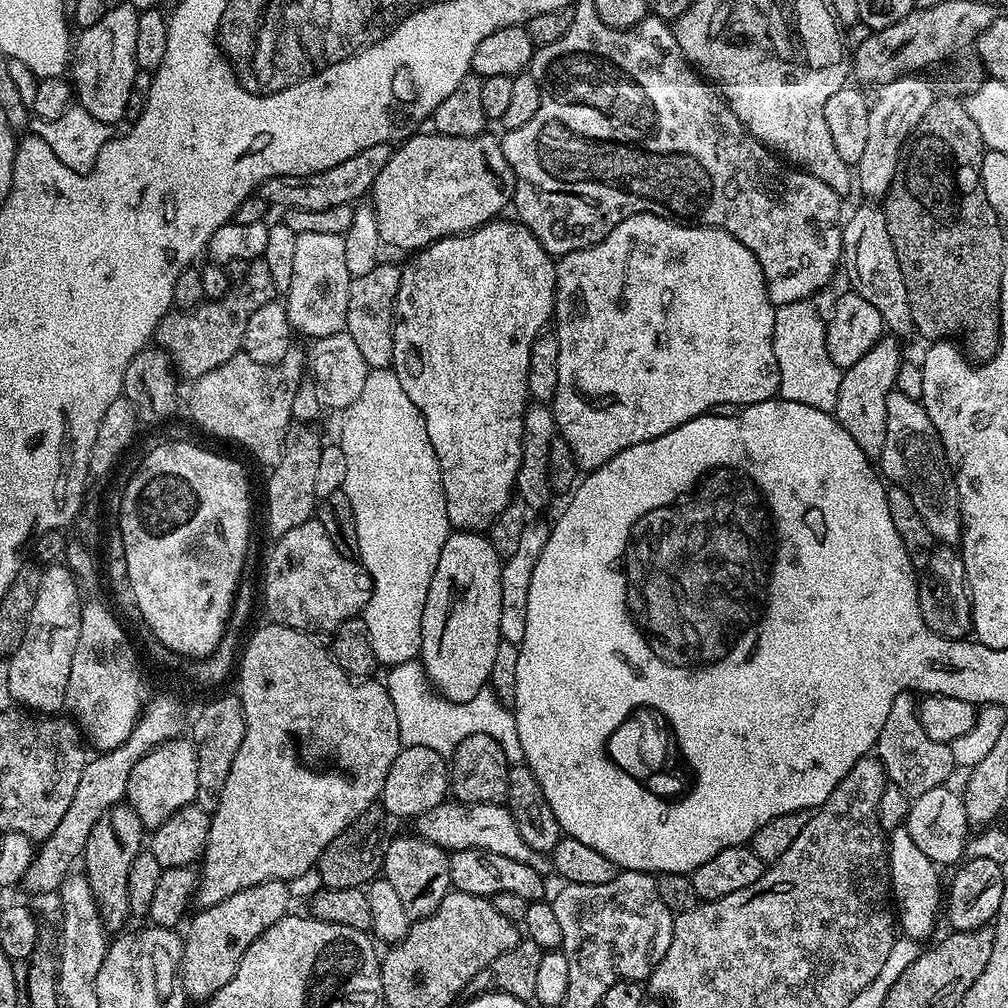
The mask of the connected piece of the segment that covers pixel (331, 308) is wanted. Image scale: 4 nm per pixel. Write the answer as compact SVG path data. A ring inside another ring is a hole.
M302 234L297 236L294 274L286 293L288 320L297 333L311 338L345 331L346 302L354 277L346 268L345 241L338 234Z

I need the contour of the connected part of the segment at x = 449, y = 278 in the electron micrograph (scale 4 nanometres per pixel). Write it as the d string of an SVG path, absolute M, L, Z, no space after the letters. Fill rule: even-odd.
M497 218L484 224L481 228L476 228L473 232L464 232L461 236L443 236L438 242L434 242L430 246L419 249L411 257L412 260L408 265L403 265L400 274L400 285L398 286L398 294L394 302L394 310L392 311L392 362L391 369L398 374L398 382L402 382L402 390L406 390L406 395L410 397L410 402L414 402L414 406L418 406L418 410L422 414L422 418L426 422L426 434L430 434L430 446L434 446L434 454L438 458L438 466L442 474L442 490L446 498L446 514L448 515L449 525L453 529L463 530L466 532L480 532L491 528L492 523L498 518L498 514L502 514L502 510L506 510L506 506L514 499L514 489L516 487L516 475L520 469L522 462L522 446L520 439L522 438L522 422L524 421L524 409L529 403L530 397L528 394L528 371L530 370L530 350L532 344L545 331L544 328L549 327L550 321L553 319L556 311L556 260L544 249L538 242L538 238L530 231L530 229L515 219L504 220L505 218Z

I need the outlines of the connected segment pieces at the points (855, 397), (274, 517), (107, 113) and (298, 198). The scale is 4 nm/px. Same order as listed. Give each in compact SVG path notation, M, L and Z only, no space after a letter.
M885 334L866 350L862 358L858 358L858 362L854 362L854 366L843 369L834 415L846 434L850 434L870 458L879 457L886 446L886 402L889 392L895 389L896 375L902 363L899 343L901 341L895 335Z
M295 422L288 427L282 458L271 469L272 477L268 480L268 528L273 532L273 537L284 536L294 530L294 526L313 519L317 511L318 458L322 458L325 445L314 429L312 424Z
M130 2L108 10L97 25L83 29L72 50L73 89L79 102L92 117L115 125L125 119L128 96L132 90L137 66L135 41L138 39L139 11Z
M382 142L378 146L370 146L370 150L362 150L362 154L354 154L354 158L346 158L346 162L338 162L338 166L330 166L330 170L322 170L309 176L275 176L260 185L258 194L270 206L276 204L280 210L297 208L298 210L330 210L330 206L342 206L360 202L371 193L374 178L382 174L382 166L390 162L393 145Z

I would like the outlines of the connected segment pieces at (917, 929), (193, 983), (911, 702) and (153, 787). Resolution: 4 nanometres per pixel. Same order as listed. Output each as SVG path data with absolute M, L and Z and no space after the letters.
M906 830L891 833L888 841L888 866L899 927L912 939L924 940L931 934L938 910L942 908L942 884L940 888L937 865L918 849Z
M283 880L258 882L258 886L250 886L246 890L238 890L238 894L230 894L222 902L209 908L200 908L197 916L187 921L189 932L183 937L184 953L180 959L180 977L184 987L184 995L189 1001L207 1002L238 970L246 950L263 932L270 930L274 922L289 915L288 903L294 897L288 891Z
M903 692L894 698L894 706L890 706L890 714L882 726L882 734L878 734L874 752L883 762L889 781L897 784L910 798L926 794L926 790L947 785L951 781L948 779L952 772L957 771L951 744L934 742L934 738L922 730L918 700L911 692Z
M191 739L167 740L157 748L151 748L130 770L127 803L138 814L145 829L151 830L166 822L174 810L193 803L198 790L198 758Z

